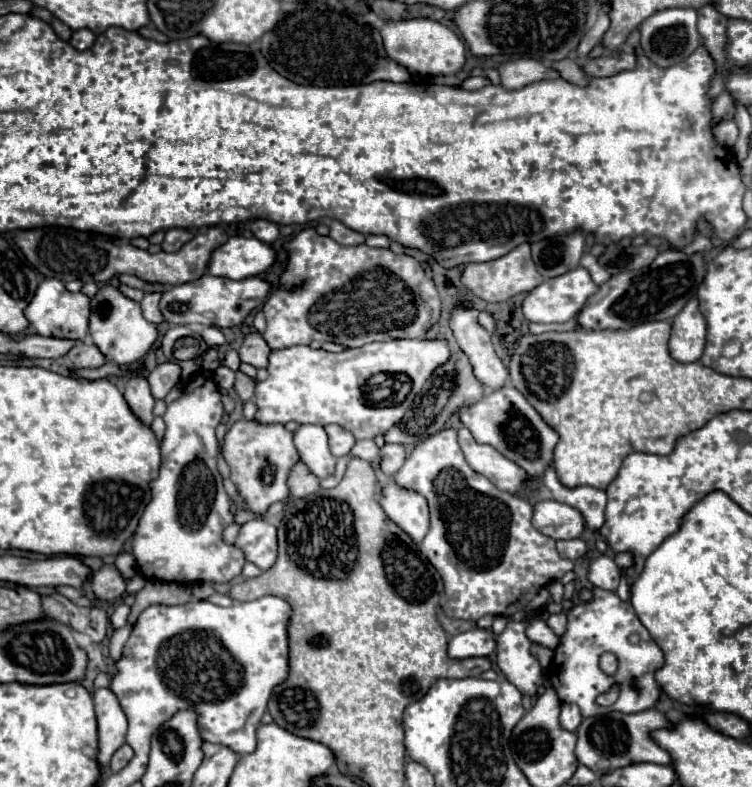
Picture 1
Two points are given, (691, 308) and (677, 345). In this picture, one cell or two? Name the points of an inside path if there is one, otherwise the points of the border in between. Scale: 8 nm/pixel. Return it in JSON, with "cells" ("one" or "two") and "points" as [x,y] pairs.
{"cells":"one","points":[[674,338]]}

